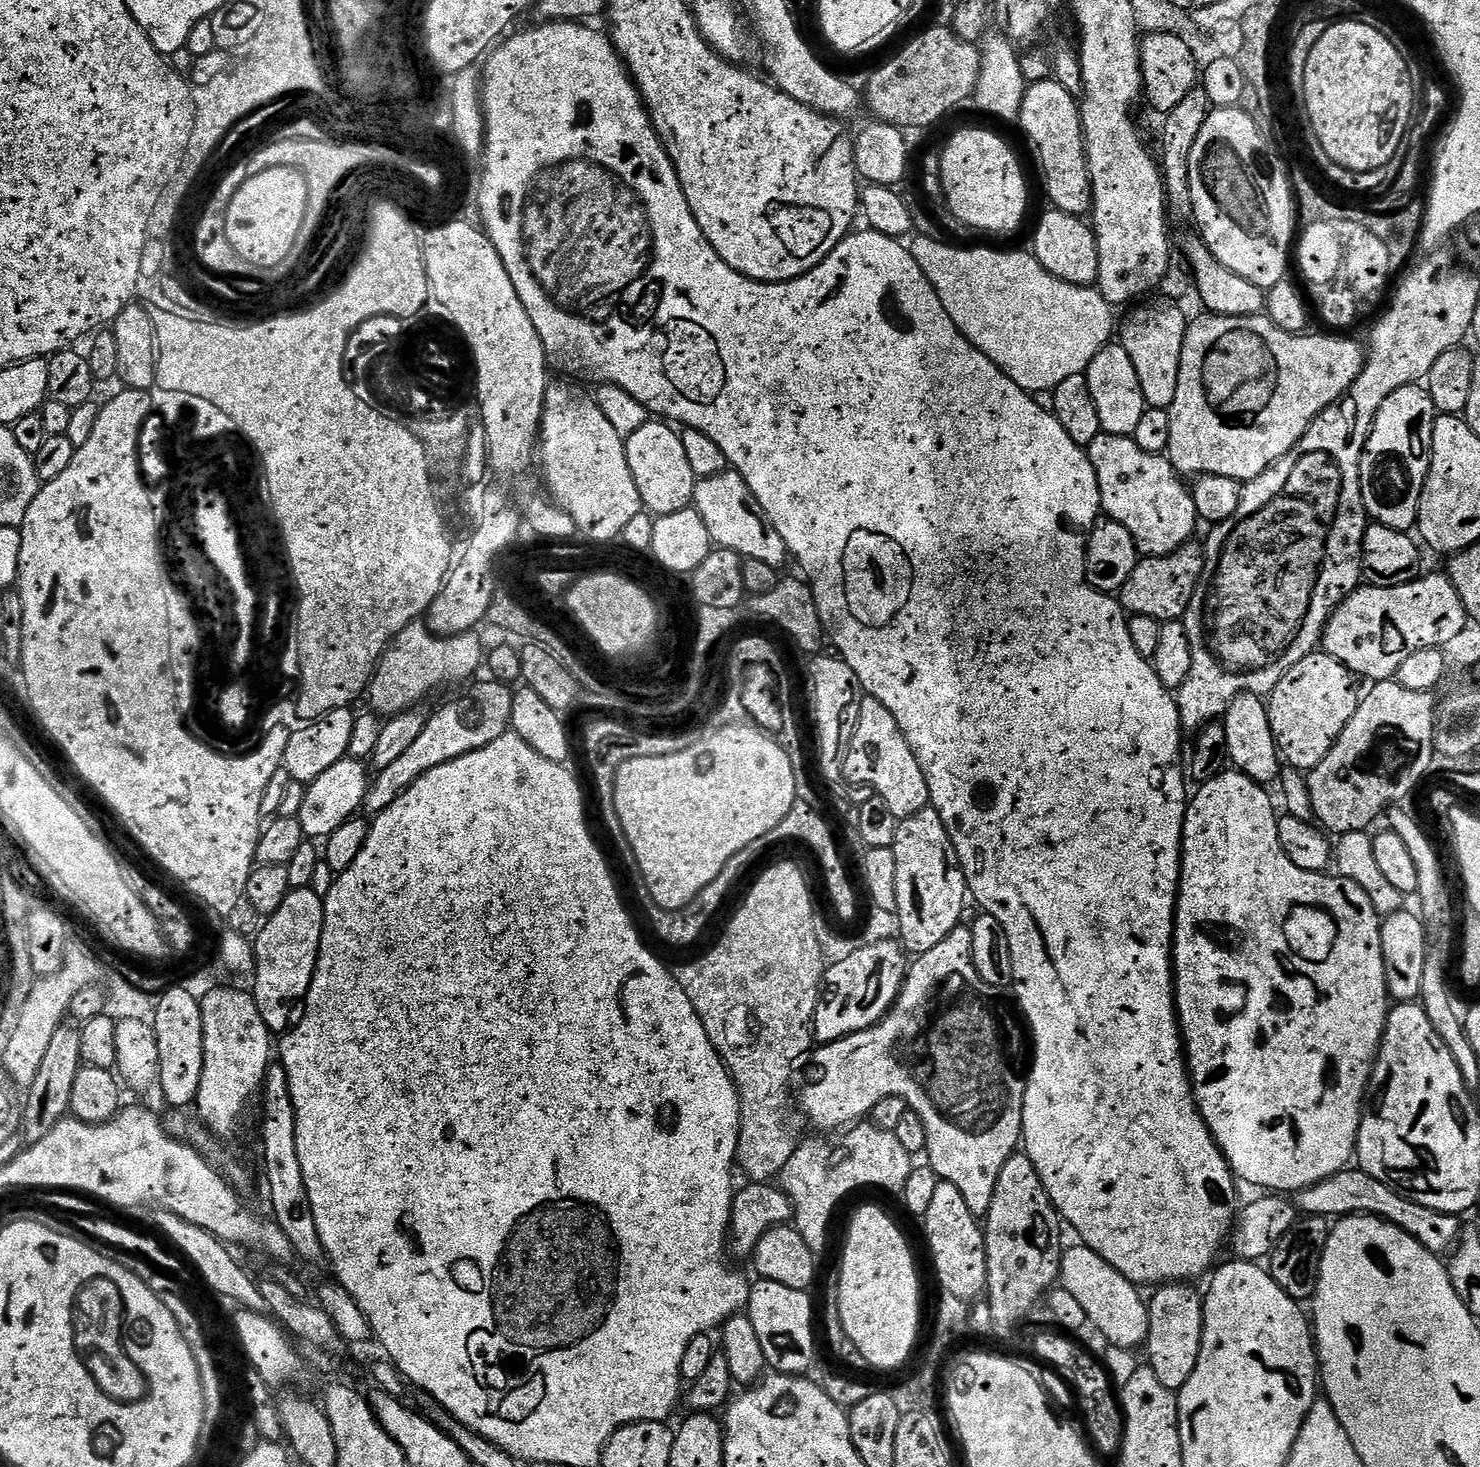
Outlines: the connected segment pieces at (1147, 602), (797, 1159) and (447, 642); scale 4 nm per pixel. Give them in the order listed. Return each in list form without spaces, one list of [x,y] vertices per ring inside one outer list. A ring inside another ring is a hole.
[[[1189,542],[1176,552],[1165,556],[1145,556],[1137,559],[1134,574],[1124,583],[1118,599],[1133,616],[1145,616],[1158,621],[1178,620],[1183,617],[1189,602],[1194,598],[1196,587],[1204,573],[1205,549]]]
[[[860,1122],[849,1127],[841,1136],[844,1137],[836,1145],[827,1144],[824,1140],[816,1140],[812,1145],[797,1143],[790,1162],[786,1162],[778,1177],[779,1187],[784,1189],[784,1193],[792,1202],[795,1230],[802,1234],[806,1246],[810,1246],[810,1250],[818,1258],[823,1257],[823,1252],[828,1248],[828,1227],[832,1224],[832,1215],[835,1214],[836,1207],[855,1188],[868,1188],[873,1184],[874,1187],[885,1188],[888,1192],[903,1193],[906,1178],[910,1178],[914,1167],[913,1153],[908,1152],[906,1146],[902,1146],[902,1142],[898,1142],[895,1131],[879,1128],[871,1122]]]
[[[427,623],[406,626],[388,645],[388,651],[381,656],[372,674],[371,707],[384,718],[415,709],[419,700],[426,699],[443,684],[468,680],[479,668],[481,671],[485,656],[485,649],[480,649],[480,640],[472,632],[464,632],[461,636],[436,636],[428,629]]]

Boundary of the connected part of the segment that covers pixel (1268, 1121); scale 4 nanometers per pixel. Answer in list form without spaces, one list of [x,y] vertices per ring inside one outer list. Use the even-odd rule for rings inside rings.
[[[1225,770],[1199,785],[1188,801],[1184,847],[1180,857],[1180,894],[1176,901],[1176,1011],[1186,1041],[1188,1070],[1194,1077],[1196,1105],[1200,1107],[1200,1113],[1233,1173],[1243,1183],[1245,1180],[1248,1184],[1264,1188],[1260,1190],[1272,1194],[1295,1194],[1345,1171],[1351,1165],[1348,1163],[1353,1163],[1360,1122],[1366,1115],[1364,1095],[1372,1080],[1372,1067],[1378,1064],[1384,1031],[1388,1029],[1390,993],[1388,967],[1384,965],[1382,950],[1382,916],[1376,911],[1374,902],[1358,882],[1339,874],[1302,870],[1302,866],[1294,866],[1294,862],[1290,862],[1278,838],[1278,811],[1272,805],[1268,792],[1265,785],[1257,784],[1243,772]]]

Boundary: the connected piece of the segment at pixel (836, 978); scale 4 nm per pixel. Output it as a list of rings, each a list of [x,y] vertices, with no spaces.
[[[899,939],[880,941],[876,945],[863,945],[845,958],[836,963],[829,963],[824,973],[823,987],[826,991],[816,1006],[814,1017],[814,1036],[821,1045],[832,1044],[844,1036],[852,1036],[867,1028],[872,1028],[878,1021],[883,1020],[895,1004],[908,976],[910,967],[909,953],[904,951]]]

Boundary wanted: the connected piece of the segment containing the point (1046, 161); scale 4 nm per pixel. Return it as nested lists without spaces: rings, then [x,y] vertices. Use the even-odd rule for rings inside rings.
[[[1047,78],[1029,83],[1024,90],[1024,101],[1020,107],[1018,124],[1036,147],[1040,168],[1044,171],[1044,188],[1052,199],[1051,207],[1058,212],[1083,217],[1092,207],[1092,183],[1088,177],[1088,155],[1084,149],[1084,127],[1080,125],[1080,104],[1056,79]]]

